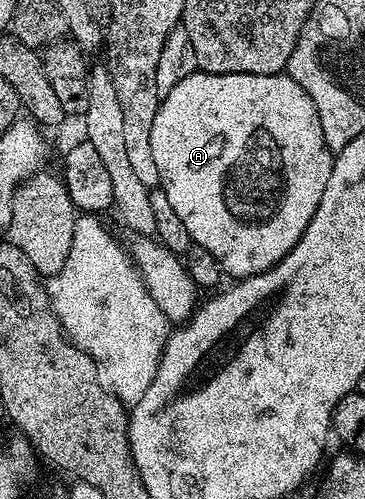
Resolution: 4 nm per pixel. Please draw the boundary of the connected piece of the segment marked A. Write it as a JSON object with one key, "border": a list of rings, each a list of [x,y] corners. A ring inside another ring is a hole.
{"border":[[[196,70],[190,77],[182,77],[170,93],[166,93],[160,101],[158,113],[154,113],[154,125],[150,128],[150,153],[154,157],[154,165],[158,165],[160,178],[159,190],[166,193],[174,213],[186,225],[186,233],[193,244],[202,249],[210,249],[220,263],[220,270],[225,276],[233,275],[233,280],[239,281],[269,271],[306,233],[306,225],[310,225],[310,217],[318,209],[318,201],[322,201],[322,192],[326,190],[326,181],[330,181],[330,169],[334,152],[328,148],[322,137],[322,125],[318,121],[318,113],[314,109],[314,101],[286,73],[279,75],[215,75],[209,71]]]}

